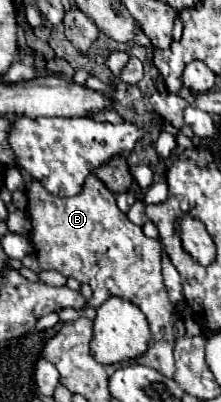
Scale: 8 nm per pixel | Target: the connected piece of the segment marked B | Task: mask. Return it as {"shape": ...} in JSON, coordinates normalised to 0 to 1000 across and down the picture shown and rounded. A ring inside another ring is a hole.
{"shape":[[[407,433],[380,468],[335,493],[235,488],[181,453],[127,468],[127,532],[145,552],[136,602],[190,672],[262,672],[299,692],[335,692],[416,716],[398,756],[462,756],[498,736],[534,736],[624,756],[679,806],[679,861],[633,891],[570,905],[661,905],[760,940],[787,930],[778,866],[833,836],[833,796],[760,746],[733,692],[742,612],[724,592],[670,592],[633,562],[597,557],[525,512],[525,488]]]}

